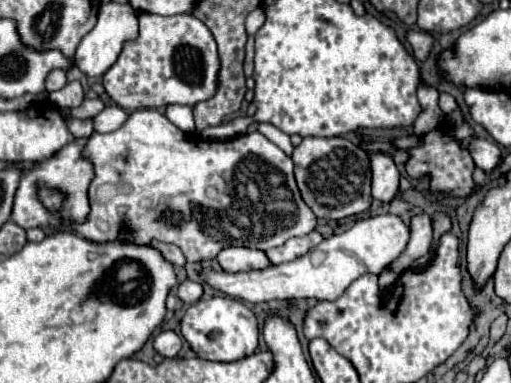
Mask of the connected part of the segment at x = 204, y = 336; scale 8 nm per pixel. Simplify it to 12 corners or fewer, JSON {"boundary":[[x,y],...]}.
{"boundary":[[233,298],[189,306],[181,334],[199,358],[237,362],[259,344]]}

